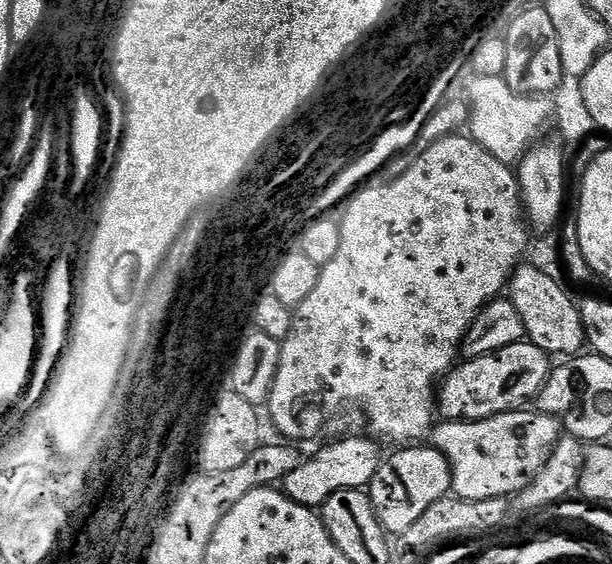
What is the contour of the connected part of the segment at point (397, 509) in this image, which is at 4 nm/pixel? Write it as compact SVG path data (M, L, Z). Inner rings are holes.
M402 446L383 459L376 470L372 482L368 485L368 495L376 518L387 534L400 534L432 506L432 502L447 499L451 491L451 466L448 458L431 446ZM424 447L424 448L422 448Z

